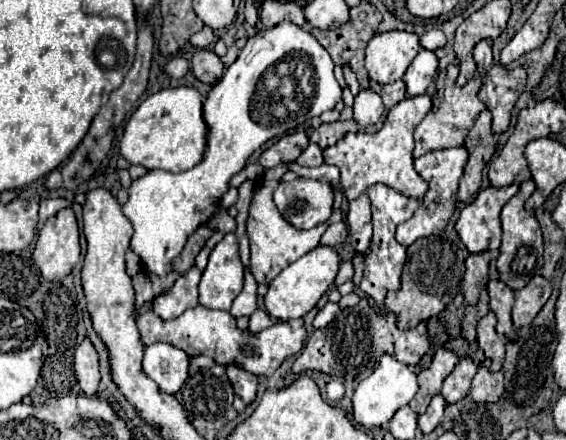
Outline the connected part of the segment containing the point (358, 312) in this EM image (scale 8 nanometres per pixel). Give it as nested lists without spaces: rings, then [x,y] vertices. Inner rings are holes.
[[[360,299],[358,305],[342,309],[328,327],[316,329],[312,333],[306,347],[296,357],[292,371],[302,373],[308,369],[316,369],[326,375],[362,381],[374,371],[374,367],[378,365],[382,355],[394,355],[400,363],[416,365],[430,347],[426,322],[421,322],[414,329],[401,331],[397,328],[396,321],[390,321],[390,319],[394,319],[394,316],[394,313],[391,312],[388,315],[378,315],[366,299]]]

